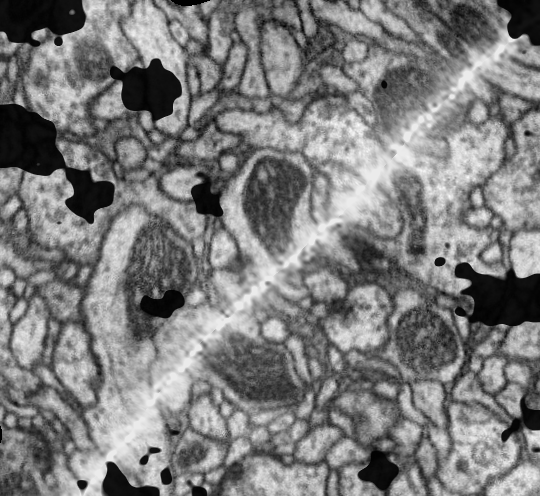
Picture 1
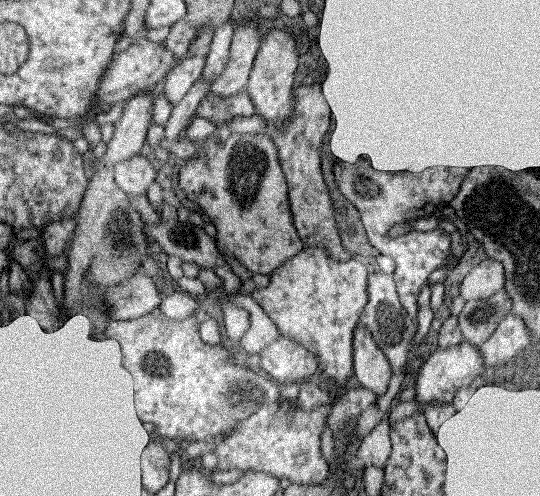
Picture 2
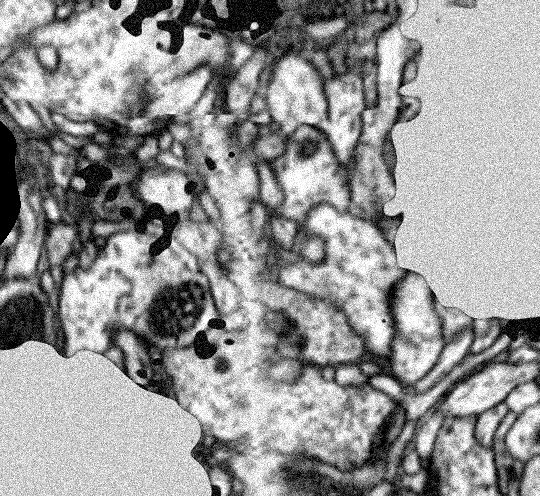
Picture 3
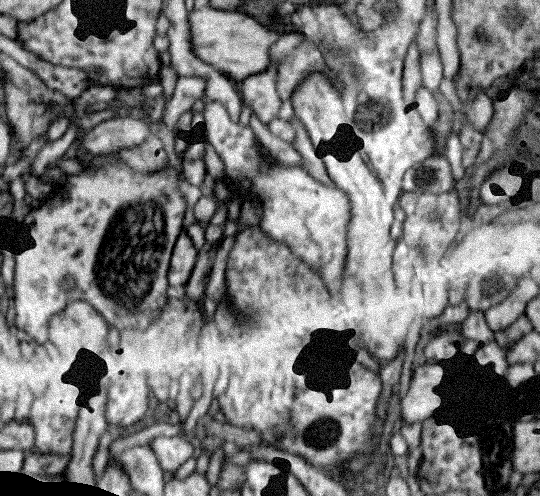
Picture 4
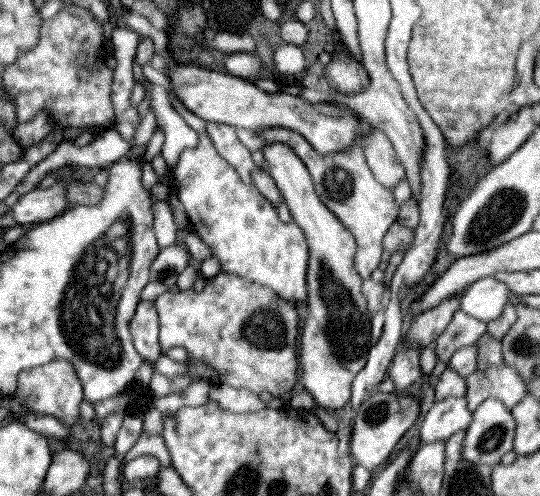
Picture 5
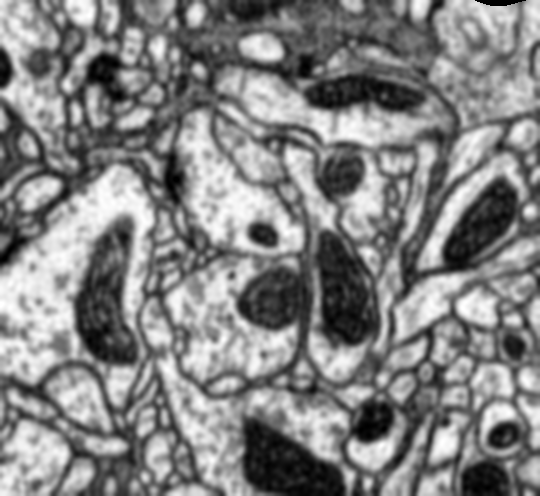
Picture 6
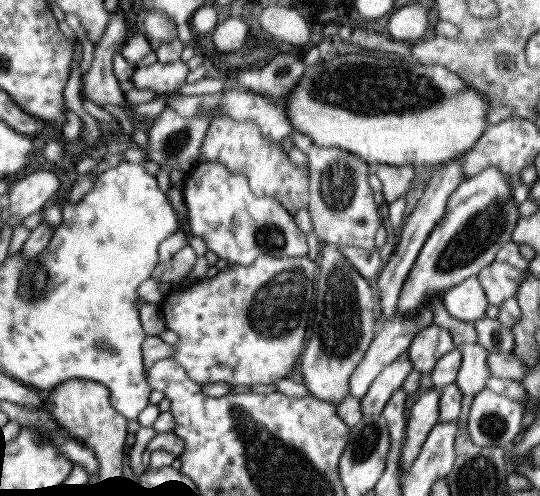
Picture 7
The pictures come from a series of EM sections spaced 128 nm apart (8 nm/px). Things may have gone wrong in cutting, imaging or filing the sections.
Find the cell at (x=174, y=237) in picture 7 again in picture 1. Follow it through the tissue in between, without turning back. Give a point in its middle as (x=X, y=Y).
(x=234, y=65)

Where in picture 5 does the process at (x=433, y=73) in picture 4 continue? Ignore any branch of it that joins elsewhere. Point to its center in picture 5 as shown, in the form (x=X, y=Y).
(x=411, y=210)

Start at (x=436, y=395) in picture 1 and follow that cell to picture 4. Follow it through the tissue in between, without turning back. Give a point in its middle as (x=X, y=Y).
(x=320, y=107)

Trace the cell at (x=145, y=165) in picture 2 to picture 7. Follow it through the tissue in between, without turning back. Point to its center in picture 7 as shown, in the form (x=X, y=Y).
(x=33, y=192)

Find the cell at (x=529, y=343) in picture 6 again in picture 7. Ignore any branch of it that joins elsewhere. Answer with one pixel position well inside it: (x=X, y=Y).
(x=499, y=339)

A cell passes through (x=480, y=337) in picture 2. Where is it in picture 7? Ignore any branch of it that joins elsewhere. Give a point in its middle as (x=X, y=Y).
(x=427, y=349)

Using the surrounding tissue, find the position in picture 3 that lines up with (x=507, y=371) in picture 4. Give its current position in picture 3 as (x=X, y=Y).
(x=537, y=407)

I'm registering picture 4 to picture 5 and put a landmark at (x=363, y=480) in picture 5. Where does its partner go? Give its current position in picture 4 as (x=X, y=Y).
(x=401, y=450)

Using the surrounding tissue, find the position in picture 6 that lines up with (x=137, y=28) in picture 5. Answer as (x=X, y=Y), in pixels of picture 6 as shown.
(x=149, y=16)

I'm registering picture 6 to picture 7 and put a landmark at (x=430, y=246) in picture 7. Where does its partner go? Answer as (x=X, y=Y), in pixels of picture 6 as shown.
(x=431, y=243)

